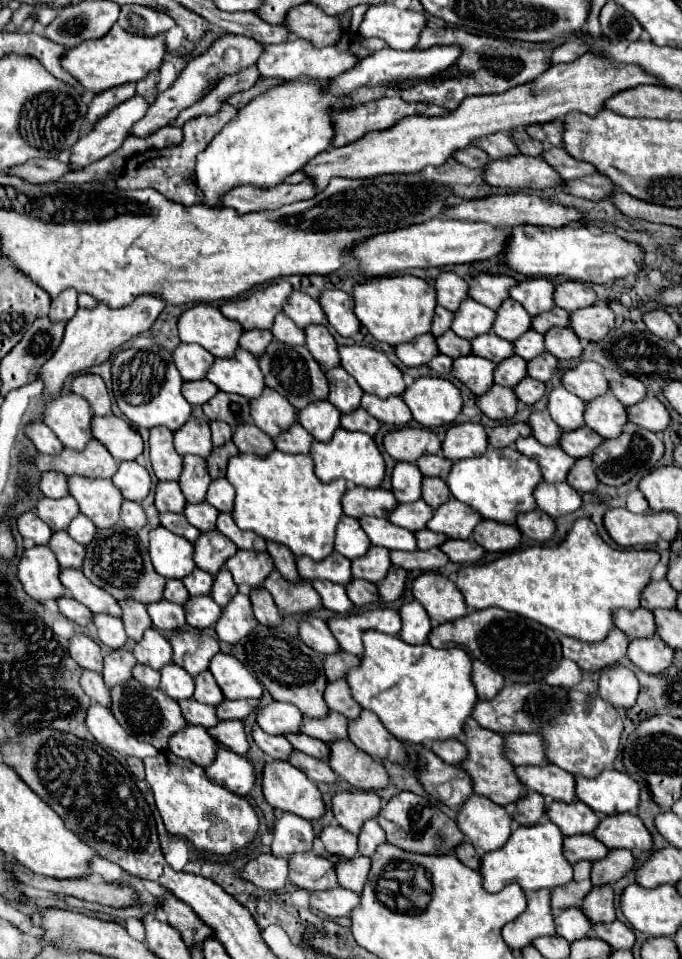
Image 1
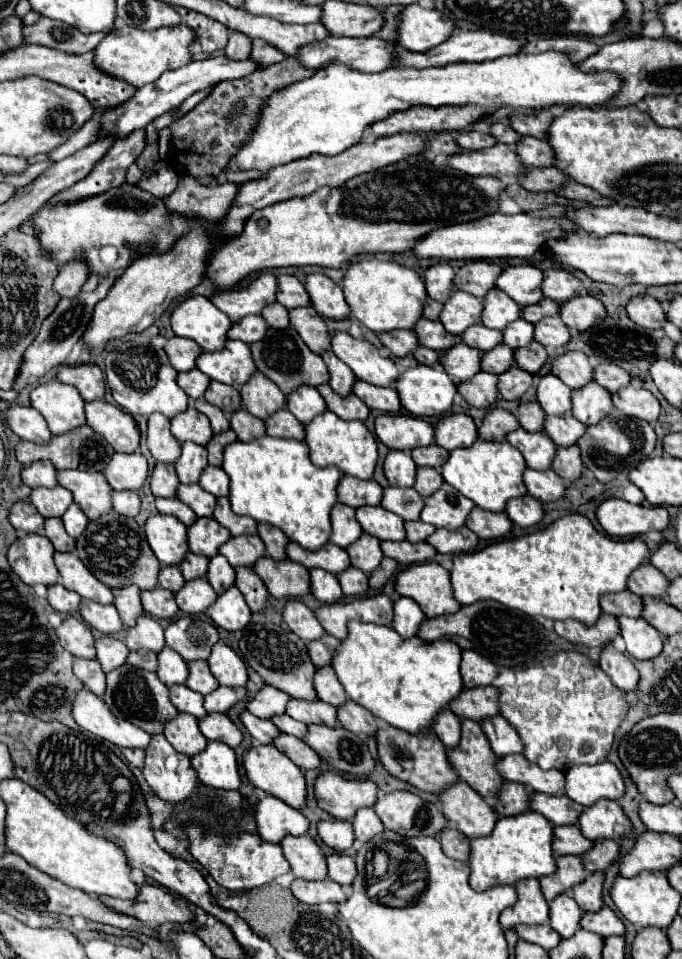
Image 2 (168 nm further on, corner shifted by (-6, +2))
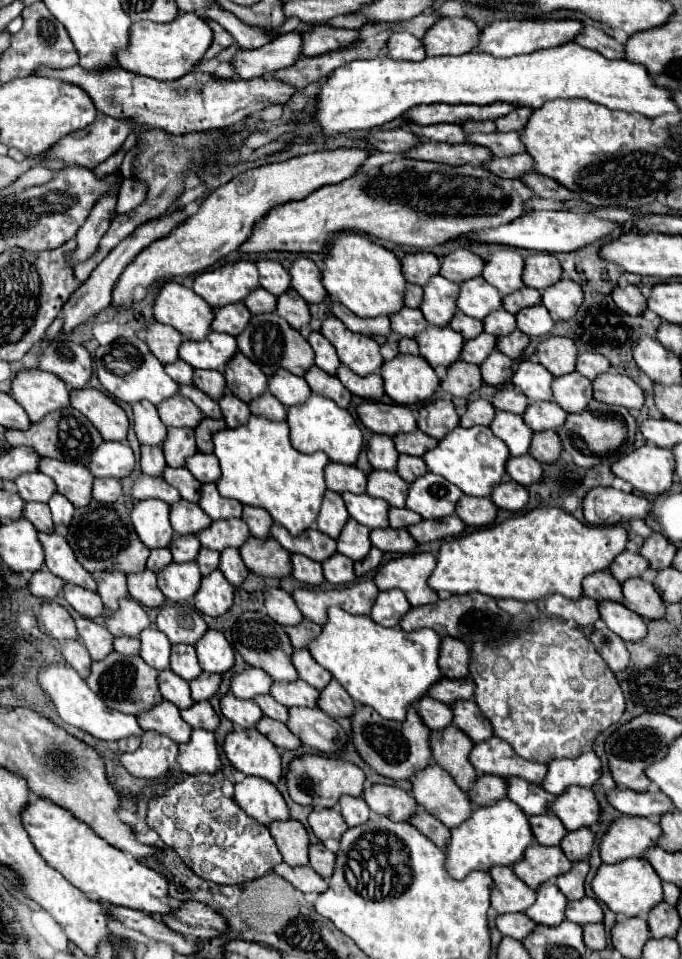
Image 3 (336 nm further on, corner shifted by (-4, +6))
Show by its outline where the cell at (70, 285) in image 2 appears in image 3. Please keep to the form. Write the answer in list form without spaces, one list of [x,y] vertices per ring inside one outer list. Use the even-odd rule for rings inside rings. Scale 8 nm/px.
[[[102,195],[94,203],[86,223],[80,227],[80,233],[76,233],[78,247],[70,253],[70,259],[72,259],[74,265],[94,255],[94,251],[98,247],[98,241],[102,239],[102,235],[110,227],[114,209],[116,209],[116,195]]]

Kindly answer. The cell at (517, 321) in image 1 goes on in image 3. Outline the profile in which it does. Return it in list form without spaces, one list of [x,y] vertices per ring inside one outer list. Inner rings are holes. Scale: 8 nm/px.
[[[472,277],[464,283],[460,283],[456,307],[470,317],[482,319],[492,309],[502,307],[502,295],[498,293],[498,289],[488,285],[482,277]]]

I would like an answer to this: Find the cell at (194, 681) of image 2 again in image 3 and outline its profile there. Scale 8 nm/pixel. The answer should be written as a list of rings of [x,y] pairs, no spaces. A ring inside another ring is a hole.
[[[172,645],[172,655],[170,655],[170,669],[180,675],[186,681],[192,681],[192,677],[198,677],[202,673],[198,661],[196,661],[196,653],[194,653],[194,645]]]

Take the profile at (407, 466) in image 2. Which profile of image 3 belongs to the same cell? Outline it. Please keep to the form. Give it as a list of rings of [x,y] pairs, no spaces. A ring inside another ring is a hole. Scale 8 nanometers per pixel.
[[[372,435],[372,439],[368,441],[368,461],[374,469],[384,469],[384,471],[394,471],[396,469],[396,461],[398,461],[398,453],[396,447],[392,445],[392,437],[388,435]]]

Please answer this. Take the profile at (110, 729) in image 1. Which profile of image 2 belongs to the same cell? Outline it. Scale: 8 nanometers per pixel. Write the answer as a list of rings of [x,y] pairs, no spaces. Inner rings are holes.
[[[82,689],[82,693],[78,693],[72,715],[82,729],[118,747],[146,749],[150,743],[150,735],[146,731],[138,729],[136,725],[132,725],[130,721],[122,717],[114,717],[108,705],[98,695],[90,693],[88,689]]]

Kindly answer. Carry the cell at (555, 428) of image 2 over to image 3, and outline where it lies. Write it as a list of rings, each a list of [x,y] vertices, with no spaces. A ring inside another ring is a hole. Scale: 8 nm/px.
[[[534,401],[526,407],[522,419],[532,431],[544,431],[544,429],[556,431],[564,423],[566,411],[554,401]]]

